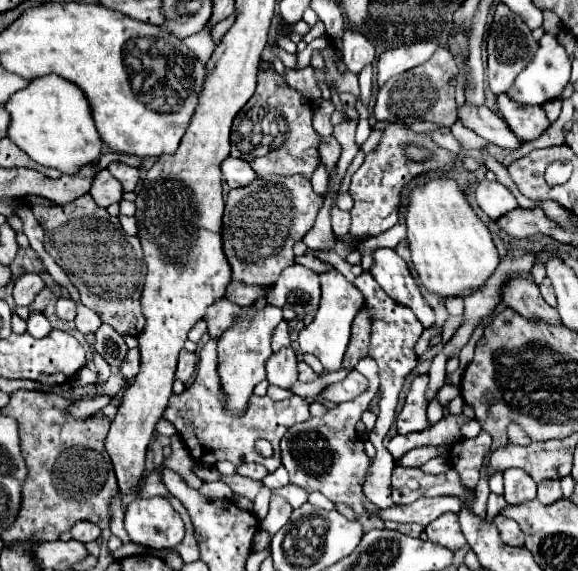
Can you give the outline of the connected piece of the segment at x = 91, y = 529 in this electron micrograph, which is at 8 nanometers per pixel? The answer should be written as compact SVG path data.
M78 521L76 525L72 525L70 533L72 533L72 539L82 541L82 543L90 543L90 541L96 541L100 537L100 527L94 523Z

